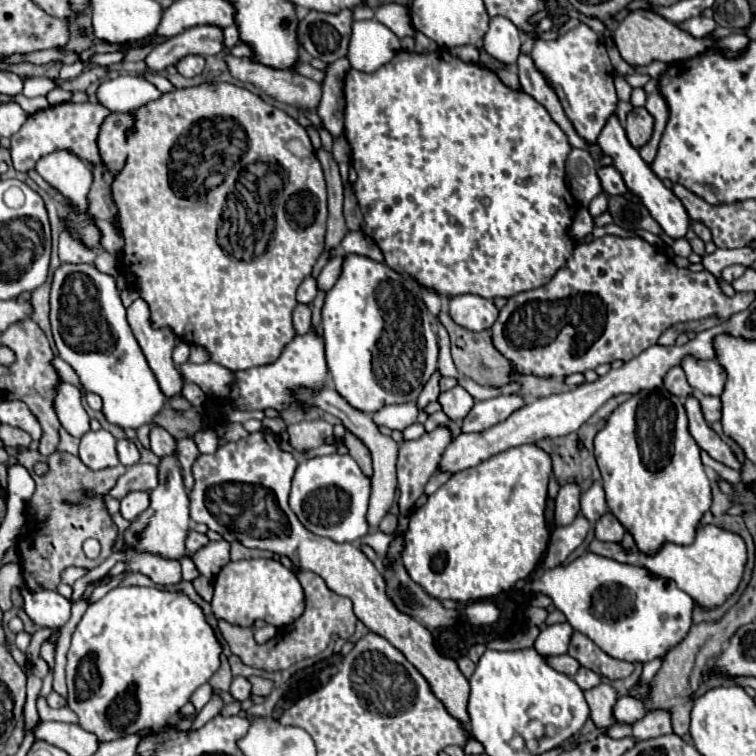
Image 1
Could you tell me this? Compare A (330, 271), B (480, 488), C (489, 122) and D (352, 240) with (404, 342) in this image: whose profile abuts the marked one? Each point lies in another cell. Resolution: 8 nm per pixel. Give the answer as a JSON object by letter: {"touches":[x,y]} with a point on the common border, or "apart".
{"A":{"touches":[339,274]},"B":"apart","C":{"touches":[400,272]},"D":{"touches":[365,257]}}

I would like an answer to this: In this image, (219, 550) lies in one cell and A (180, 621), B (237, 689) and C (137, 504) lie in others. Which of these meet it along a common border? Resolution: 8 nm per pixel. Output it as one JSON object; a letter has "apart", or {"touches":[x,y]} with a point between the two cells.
{"A":"apart","B":"apart","C":"apart"}

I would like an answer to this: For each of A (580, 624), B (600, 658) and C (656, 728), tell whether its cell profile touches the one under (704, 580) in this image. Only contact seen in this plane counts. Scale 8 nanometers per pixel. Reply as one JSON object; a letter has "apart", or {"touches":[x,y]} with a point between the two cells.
{"A":{"touches":[647,571]},"B":"apart","C":"apart"}

